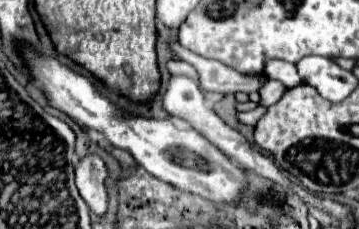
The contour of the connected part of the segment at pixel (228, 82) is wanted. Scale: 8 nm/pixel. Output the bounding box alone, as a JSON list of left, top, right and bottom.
[170,42,265,94]

